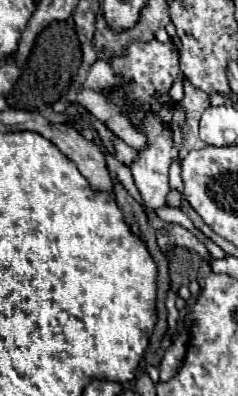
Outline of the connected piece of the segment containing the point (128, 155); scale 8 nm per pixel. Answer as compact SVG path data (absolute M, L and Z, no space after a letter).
M116 138L116 142L114 142L114 146L116 146L116 158L118 158L120 162L124 162L126 166L130 166L132 160L138 156L138 152L136 152L132 146L128 146L126 142L122 142L122 140L118 140L118 138Z

